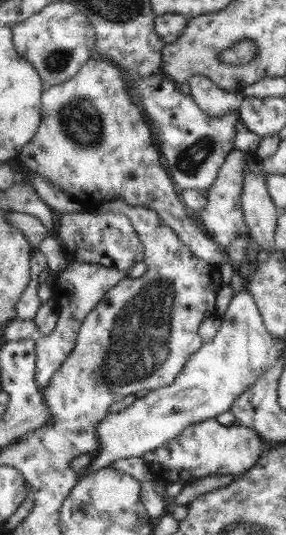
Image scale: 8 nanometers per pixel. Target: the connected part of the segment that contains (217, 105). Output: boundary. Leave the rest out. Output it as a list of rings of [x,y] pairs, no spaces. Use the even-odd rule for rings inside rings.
[[[192,74],[189,84],[194,102],[208,116],[220,116],[230,110],[239,112],[240,104],[246,96],[242,91],[229,92],[218,87],[204,74]]]

